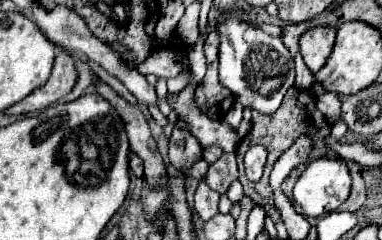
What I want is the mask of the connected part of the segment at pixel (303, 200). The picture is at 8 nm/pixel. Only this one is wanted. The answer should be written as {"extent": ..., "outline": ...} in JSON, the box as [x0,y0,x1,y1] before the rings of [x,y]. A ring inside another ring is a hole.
{"extent":[293,156,351,218],"outline":[[[321,156],[311,160],[299,176],[293,198],[305,216],[321,218],[337,210],[351,192],[349,166],[343,160]]]}

